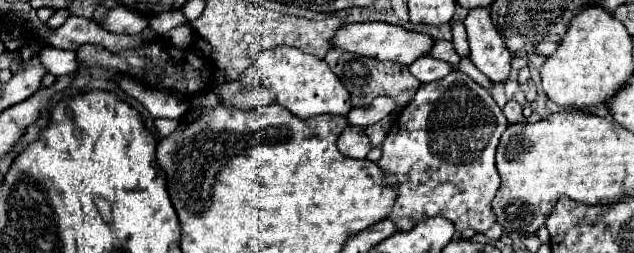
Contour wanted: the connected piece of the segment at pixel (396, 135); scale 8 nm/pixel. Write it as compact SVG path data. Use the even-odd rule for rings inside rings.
M451 70L449 76L443 80L457 80L455 84L443 88L441 84L423 84L415 98L401 110L399 118L395 120L389 136L383 142L383 156L377 162L387 174L391 174L399 182L399 192L397 200L393 206L393 212L389 218L397 224L399 230L413 230L415 224L421 220L441 216L453 222L455 230L475 230L475 232L485 232L495 224L495 214L491 212L491 200L493 194L499 188L499 174L495 168L495 148L499 144L501 134L509 126L507 118L503 116L501 108L493 102L491 94L479 86L475 80L471 80L467 74L459 70ZM459 84L469 84L469 96L473 98L469 104L461 104L463 94L455 88Z

